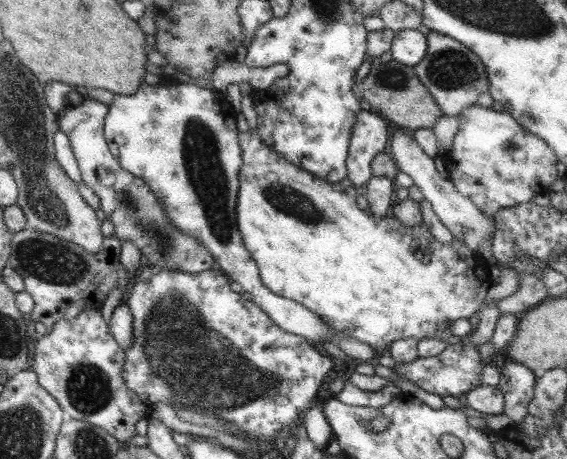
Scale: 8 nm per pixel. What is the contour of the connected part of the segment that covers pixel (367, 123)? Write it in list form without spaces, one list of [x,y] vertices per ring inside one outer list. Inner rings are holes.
[[[370,110],[357,111],[357,119],[351,129],[347,155],[347,178],[363,191],[373,177],[371,164],[378,153],[385,151],[389,141],[389,128],[382,116]]]

